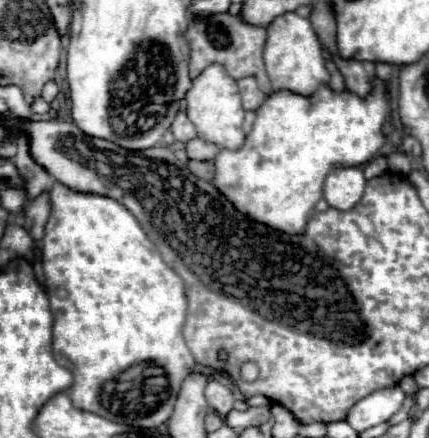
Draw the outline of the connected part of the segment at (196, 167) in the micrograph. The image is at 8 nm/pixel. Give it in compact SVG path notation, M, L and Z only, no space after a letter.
M190 160L188 168L190 168L190 172L194 172L202 180L210 180L210 182L214 180L214 164L212 162L194 162L194 160Z

